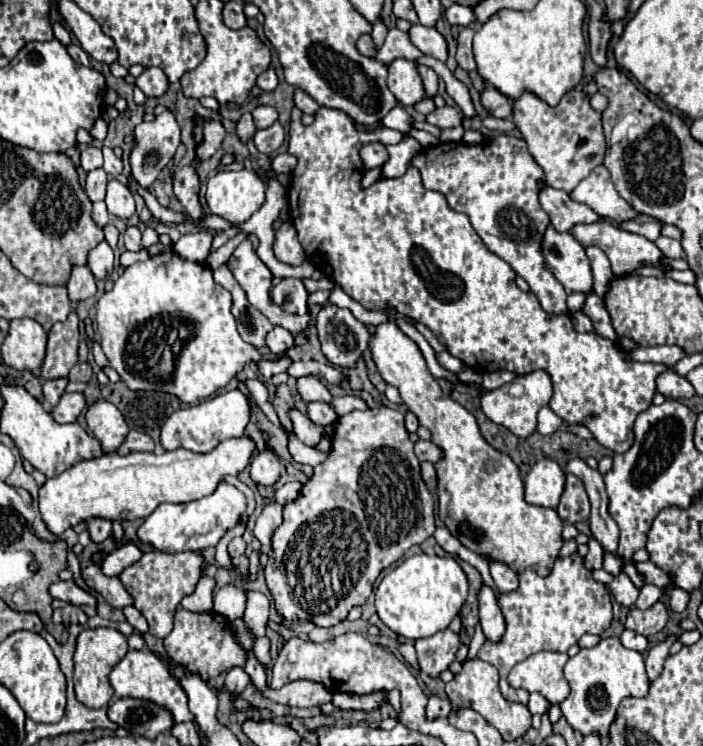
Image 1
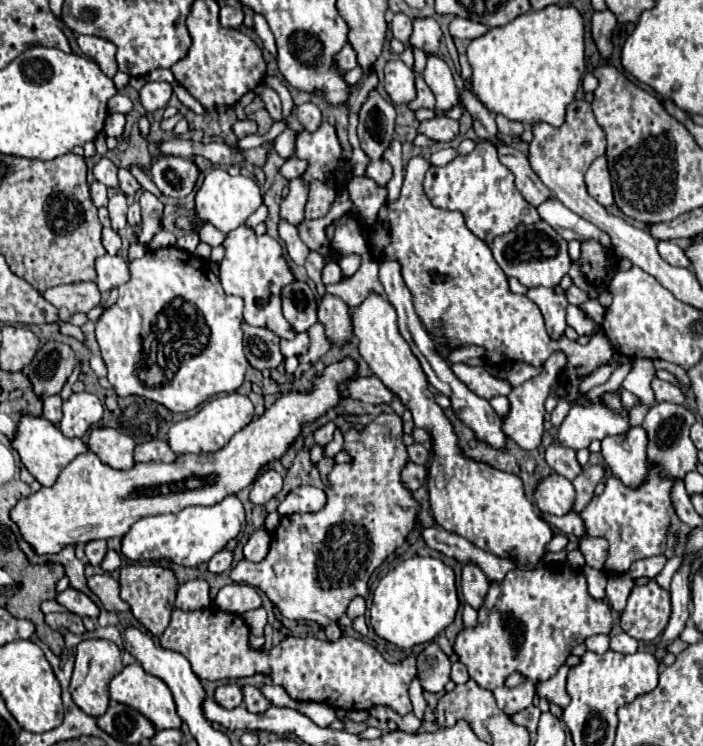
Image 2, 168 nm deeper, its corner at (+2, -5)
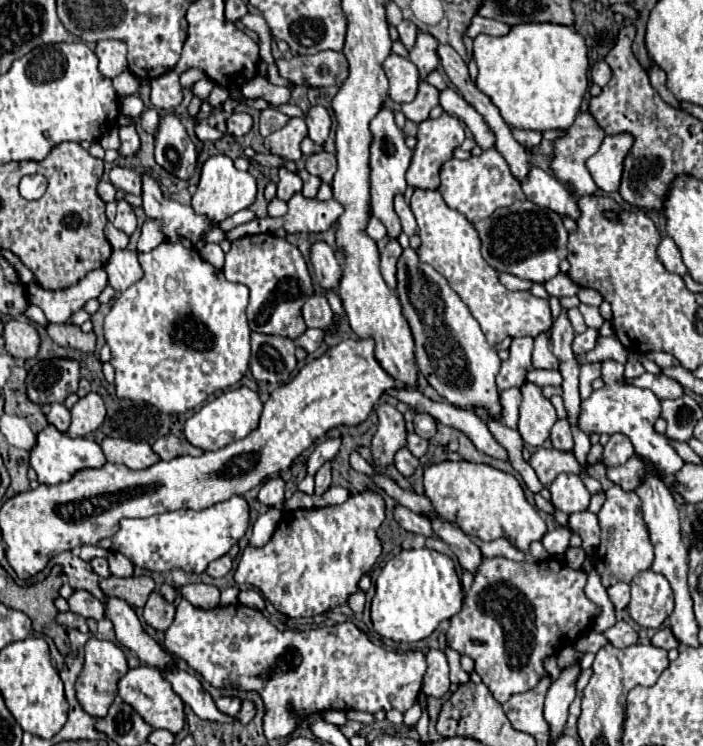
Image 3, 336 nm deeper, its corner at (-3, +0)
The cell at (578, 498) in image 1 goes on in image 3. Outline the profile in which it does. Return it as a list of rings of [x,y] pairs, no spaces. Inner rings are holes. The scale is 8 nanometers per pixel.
[[[613,434],[609,438],[609,442],[605,444],[605,464],[607,466],[621,466],[627,462],[627,458],[631,458],[635,454],[631,440],[625,434]]]

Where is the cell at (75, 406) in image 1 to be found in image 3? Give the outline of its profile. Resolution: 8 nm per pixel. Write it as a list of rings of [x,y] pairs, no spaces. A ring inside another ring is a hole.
[[[89,392],[85,398],[81,398],[73,410],[71,410],[71,426],[67,430],[67,434],[71,438],[81,438],[81,436],[87,436],[91,432],[95,432],[101,424],[103,424],[103,418],[105,418],[105,404],[101,400],[99,394],[95,392]]]

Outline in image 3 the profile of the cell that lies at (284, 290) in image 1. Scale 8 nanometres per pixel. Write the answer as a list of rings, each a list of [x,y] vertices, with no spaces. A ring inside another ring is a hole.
[[[313,294],[303,306],[303,318],[309,328],[327,328],[333,322],[333,310],[329,302],[321,294]]]

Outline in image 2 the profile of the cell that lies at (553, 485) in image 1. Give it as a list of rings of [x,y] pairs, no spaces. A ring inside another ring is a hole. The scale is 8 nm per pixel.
[[[548,475],[544,477],[534,491],[534,499],[536,505],[542,513],[548,515],[564,515],[572,509],[574,503],[574,487],[568,479],[564,479],[562,475]]]

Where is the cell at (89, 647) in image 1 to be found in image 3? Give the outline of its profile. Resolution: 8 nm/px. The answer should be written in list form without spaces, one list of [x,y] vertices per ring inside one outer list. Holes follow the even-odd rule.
[[[89,638],[85,644],[85,662],[83,662],[83,670],[75,682],[75,690],[77,690],[77,700],[83,706],[83,710],[93,716],[93,718],[103,718],[109,710],[109,706],[113,704],[115,696],[117,696],[117,682],[127,674],[129,666],[125,660],[125,654],[121,648],[117,648],[113,642],[109,640],[97,640],[97,638]]]

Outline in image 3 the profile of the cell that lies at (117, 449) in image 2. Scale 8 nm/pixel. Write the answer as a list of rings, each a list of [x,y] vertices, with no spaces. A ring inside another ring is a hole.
[[[105,438],[101,442],[107,462],[123,464],[129,470],[143,470],[157,464],[161,458],[151,450],[147,442],[131,442],[119,438]]]

